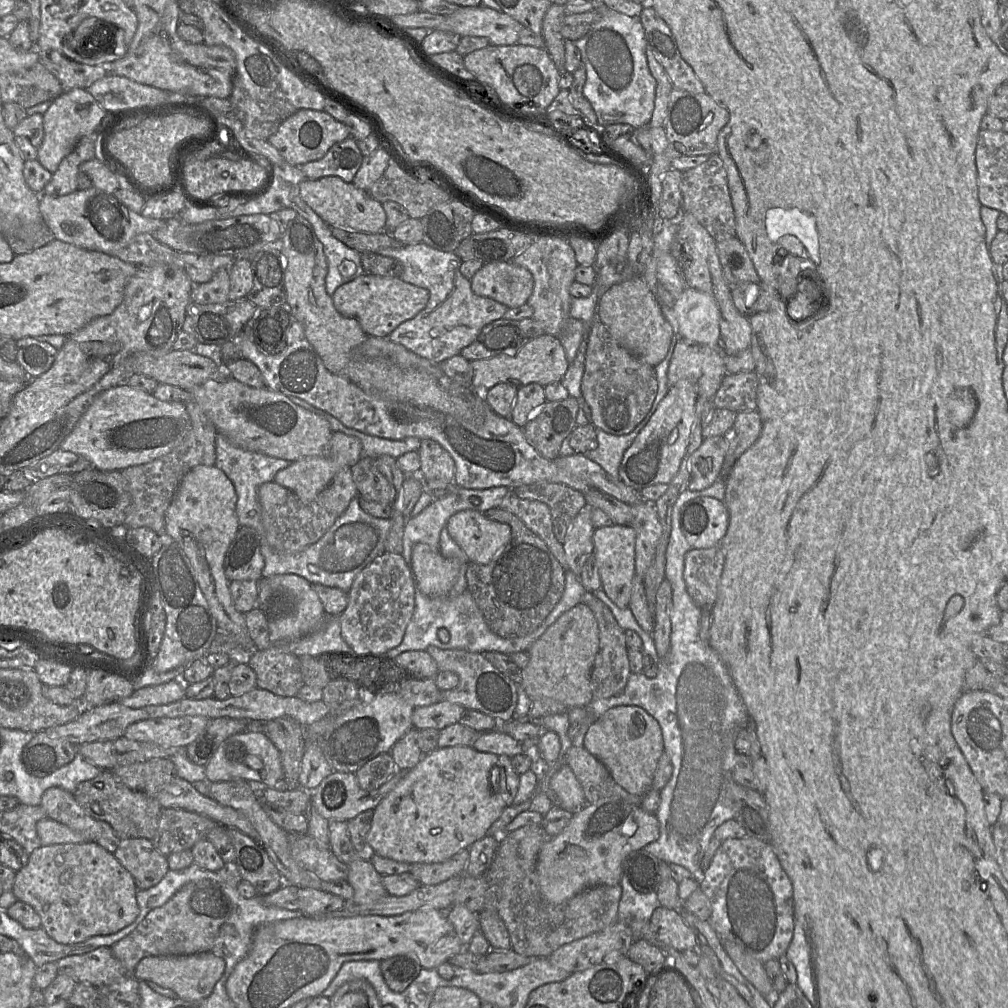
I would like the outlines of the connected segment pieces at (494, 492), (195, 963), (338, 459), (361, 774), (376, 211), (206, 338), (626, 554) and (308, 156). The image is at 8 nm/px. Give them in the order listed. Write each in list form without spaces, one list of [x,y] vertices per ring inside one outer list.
[[[457,487],[451,489],[447,494],[434,500],[428,491],[423,491],[410,513],[404,527],[402,541],[402,556],[411,570],[412,548],[417,543],[427,544],[431,549],[440,551],[440,532],[446,527],[448,519],[455,513],[462,510],[476,510],[485,513],[491,508],[500,506],[502,500],[510,494],[512,490],[507,487],[492,487],[488,489],[464,489]]]
[[[212,951],[193,955],[147,956],[139,961],[132,975],[137,980],[152,981],[169,988],[186,1003],[196,1004],[210,996],[225,967],[225,960]]]
[[[333,432],[324,455],[305,457],[291,463],[287,468],[279,471],[273,481],[294,492],[304,504],[309,504],[331,483],[340,470],[351,468],[362,456],[363,447],[357,437],[343,432]]]
[[[390,753],[380,754],[359,768],[354,774],[361,789],[371,791],[386,783],[396,772]]]
[[[338,176],[322,177],[318,180],[305,179],[300,183],[300,197],[330,227],[338,227],[364,233],[378,233],[385,230],[386,212],[382,203],[374,199],[368,190],[346,183]]]
[[[247,298],[219,304],[199,304],[190,301],[186,308],[186,314],[195,323],[198,342],[216,345],[236,342],[237,333],[257,311],[257,306]]]
[[[616,525],[596,528],[593,533],[594,556],[602,582],[602,590],[619,607],[630,604],[635,568],[636,532],[630,525]]]
[[[300,109],[286,118],[267,141],[275,147],[292,166],[302,166],[322,159],[336,143],[350,137],[350,129],[325,111]]]

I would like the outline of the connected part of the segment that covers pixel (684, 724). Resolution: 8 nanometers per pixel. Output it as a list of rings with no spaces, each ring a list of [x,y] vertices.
[[[719,478],[713,485],[704,490],[684,490],[673,507],[671,532],[666,551],[666,579],[670,582],[673,592],[671,648],[668,654],[658,662],[658,675],[653,679],[645,679],[641,674],[632,674],[621,694],[605,699],[593,699],[587,706],[572,708],[567,712],[567,716],[571,718],[569,737],[572,742],[581,725],[588,723],[588,727],[590,727],[602,714],[615,706],[641,707],[658,721],[662,731],[664,752],[671,759],[673,774],[666,786],[660,791],[660,806],[655,813],[659,822],[660,836],[643,849],[667,864],[685,867],[692,873],[692,878],[699,883],[702,882],[704,876],[704,872],[701,870],[702,858],[711,838],[714,837],[715,830],[725,821],[734,818],[731,787],[736,784],[732,776],[737,761],[735,740],[741,729],[750,726],[750,716],[728,667],[709,641],[700,636],[701,608],[690,596],[684,579],[685,556],[693,548],[679,527],[679,512],[688,500],[701,496],[714,497],[724,502],[725,490],[726,479]]]

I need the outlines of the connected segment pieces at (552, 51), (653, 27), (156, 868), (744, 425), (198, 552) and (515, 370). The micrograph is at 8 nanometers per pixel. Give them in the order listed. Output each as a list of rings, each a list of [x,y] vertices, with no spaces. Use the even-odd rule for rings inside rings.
[[[553,3],[545,13],[542,22],[545,48],[559,71],[565,71],[565,49],[561,26],[566,15],[565,5]]]
[[[649,3],[644,5],[639,18],[647,43],[667,72],[673,88],[694,94],[705,93],[693,68],[682,58],[671,28]]]
[[[147,838],[121,839],[113,854],[133,876],[138,889],[157,885],[170,870],[167,857]]]
[[[757,410],[737,413],[734,426],[725,435],[728,451],[723,464],[723,473],[726,478],[735,462],[756,442],[761,430],[762,420]]]
[[[197,465],[181,480],[165,514],[165,531],[183,549],[194,568],[199,586],[217,621],[218,628],[234,634],[245,651],[256,651],[245,614],[238,611],[224,571],[226,552],[240,527],[236,515],[237,494],[225,473],[214,466]]]
[[[543,334],[527,342],[517,353],[502,354],[488,359],[470,362],[473,371],[472,389],[484,392],[501,383],[513,384],[516,387],[530,383],[546,386],[561,382],[569,362],[561,340],[551,334]]]

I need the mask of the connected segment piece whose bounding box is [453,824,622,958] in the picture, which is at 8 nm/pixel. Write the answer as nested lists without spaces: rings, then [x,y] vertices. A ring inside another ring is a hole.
[[[541,824],[527,825],[502,834],[490,867],[480,877],[463,875],[453,901],[453,904],[480,913],[484,909],[487,891],[495,893],[496,909],[507,927],[512,949],[529,958],[548,958],[559,947],[602,931],[618,921],[622,894],[620,884],[587,888],[558,905],[544,899],[538,885],[536,865],[542,846],[552,838]]]

